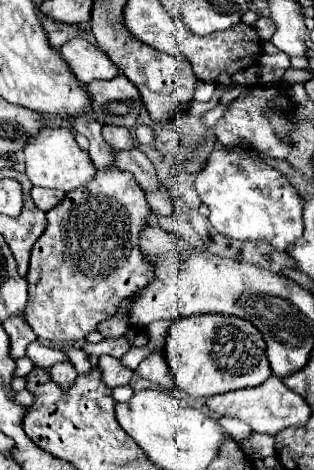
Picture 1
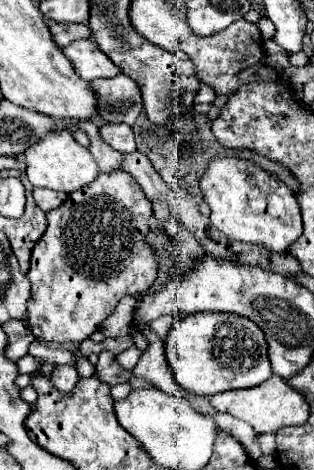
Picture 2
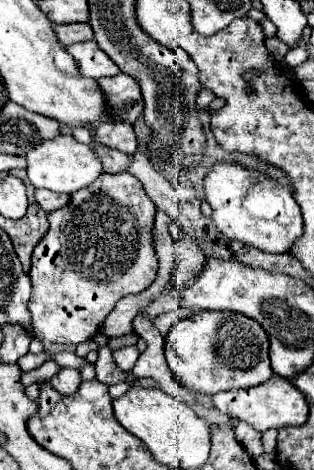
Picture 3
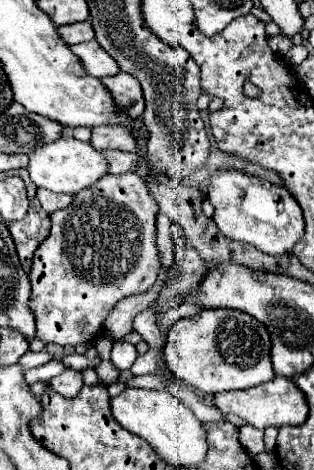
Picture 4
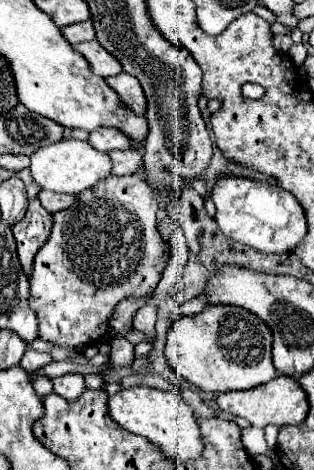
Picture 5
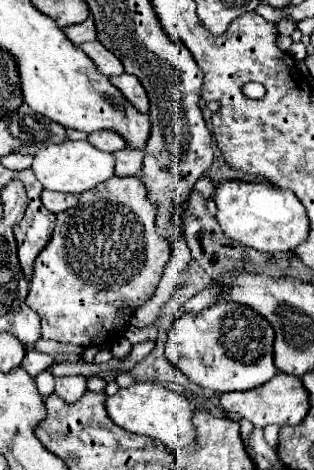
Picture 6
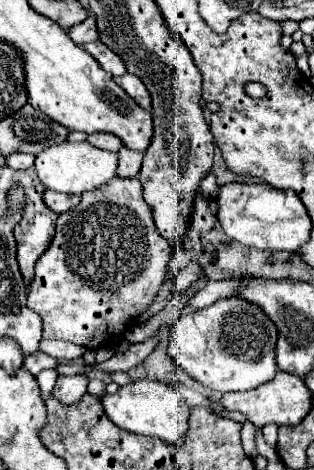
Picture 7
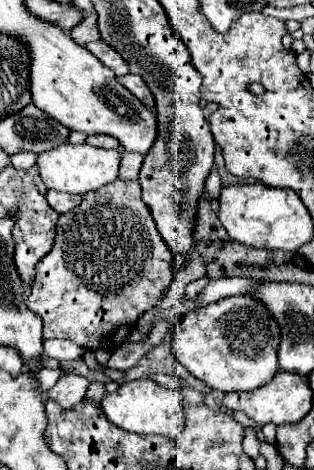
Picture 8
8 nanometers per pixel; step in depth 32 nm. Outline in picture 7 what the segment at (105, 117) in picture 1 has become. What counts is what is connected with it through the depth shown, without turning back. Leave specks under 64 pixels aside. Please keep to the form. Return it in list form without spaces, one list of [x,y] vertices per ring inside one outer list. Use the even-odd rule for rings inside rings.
[[[124,74],[124,76],[118,76],[116,78],[116,84],[122,86],[144,110],[150,110],[152,108],[152,98],[148,96],[148,90],[146,86],[142,84],[142,80],[134,74]]]

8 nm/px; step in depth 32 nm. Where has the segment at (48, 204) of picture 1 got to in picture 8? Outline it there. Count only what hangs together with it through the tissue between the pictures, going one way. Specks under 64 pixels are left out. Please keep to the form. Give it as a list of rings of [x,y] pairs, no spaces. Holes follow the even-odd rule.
[[[48,190],[48,204],[64,214],[64,212],[70,212],[72,208],[76,208],[80,202],[82,202],[82,196],[74,196],[74,194],[64,194],[64,192],[56,192],[56,190]]]

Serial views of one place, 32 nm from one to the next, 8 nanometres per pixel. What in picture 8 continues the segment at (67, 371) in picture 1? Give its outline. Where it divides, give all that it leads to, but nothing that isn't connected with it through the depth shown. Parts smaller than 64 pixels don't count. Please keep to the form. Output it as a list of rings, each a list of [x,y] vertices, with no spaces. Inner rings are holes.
[[[64,374],[56,386],[48,390],[48,398],[52,398],[60,408],[74,408],[78,402],[84,400],[88,380],[78,374]]]

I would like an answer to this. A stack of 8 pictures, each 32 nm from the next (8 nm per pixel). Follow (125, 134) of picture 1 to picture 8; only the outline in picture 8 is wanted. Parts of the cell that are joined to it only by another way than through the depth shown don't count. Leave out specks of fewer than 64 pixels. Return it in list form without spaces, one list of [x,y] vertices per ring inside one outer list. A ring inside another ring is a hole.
[[[94,134],[94,136],[88,136],[86,142],[90,146],[98,146],[98,148],[118,148],[120,142],[114,140],[112,136],[106,136],[106,134]]]

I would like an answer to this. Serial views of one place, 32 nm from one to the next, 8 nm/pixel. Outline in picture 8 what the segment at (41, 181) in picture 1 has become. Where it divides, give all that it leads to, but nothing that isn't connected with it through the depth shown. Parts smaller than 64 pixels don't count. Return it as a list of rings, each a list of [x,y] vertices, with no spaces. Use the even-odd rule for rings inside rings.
[[[62,144],[38,156],[38,168],[44,184],[52,190],[68,192],[68,194],[86,194],[90,190],[98,190],[118,178],[120,168],[120,150],[104,150],[90,144]]]

